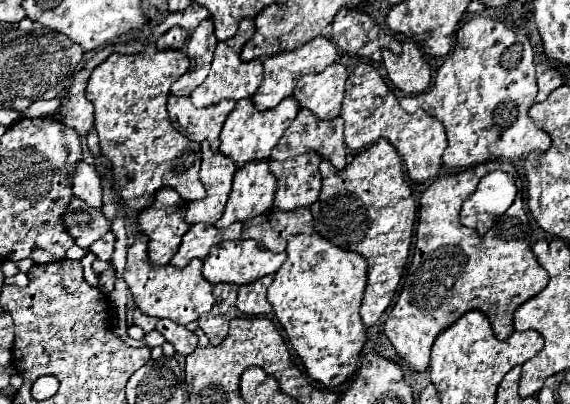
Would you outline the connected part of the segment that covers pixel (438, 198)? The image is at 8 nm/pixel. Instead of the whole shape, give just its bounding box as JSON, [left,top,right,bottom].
[385,161,547,371]

